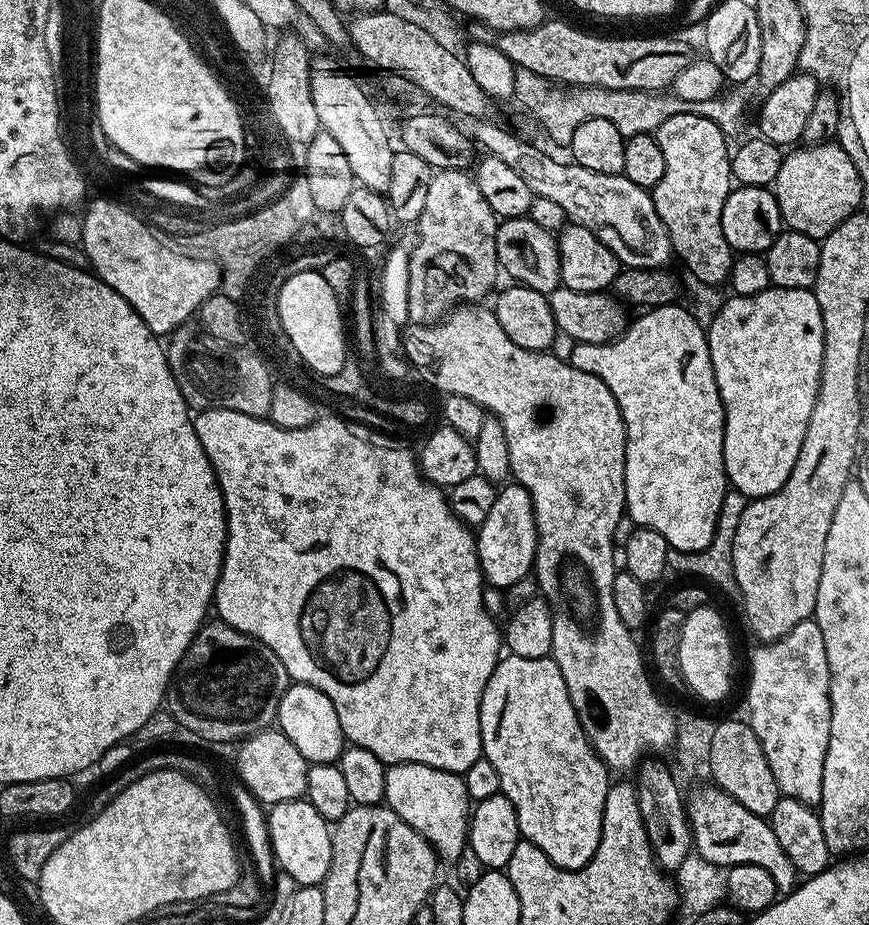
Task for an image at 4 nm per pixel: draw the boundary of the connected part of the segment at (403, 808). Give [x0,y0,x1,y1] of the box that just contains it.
[384,762,470,861]

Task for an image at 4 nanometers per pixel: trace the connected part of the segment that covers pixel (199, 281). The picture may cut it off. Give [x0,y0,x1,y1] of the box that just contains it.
[78,199,222,337]

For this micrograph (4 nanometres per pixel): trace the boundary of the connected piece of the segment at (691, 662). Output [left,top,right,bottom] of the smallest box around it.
[678,606,732,700]

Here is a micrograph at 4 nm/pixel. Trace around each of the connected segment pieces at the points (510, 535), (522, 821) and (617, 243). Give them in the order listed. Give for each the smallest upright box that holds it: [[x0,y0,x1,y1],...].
[[475,483,536,590],[480,654,610,870],[445,111,672,269]]

